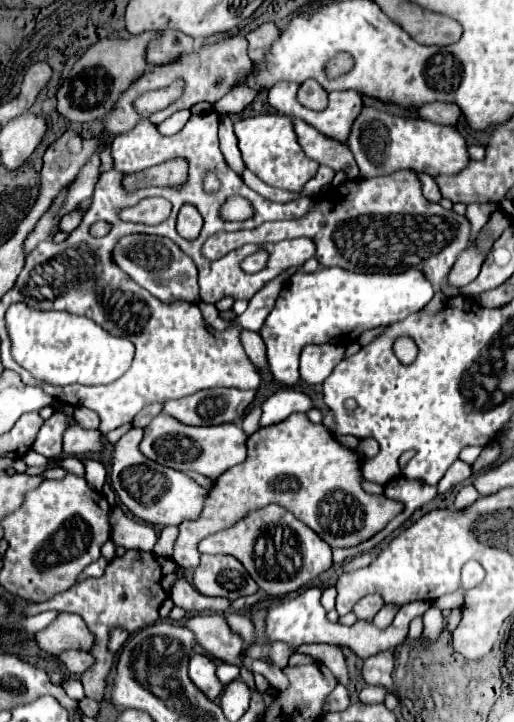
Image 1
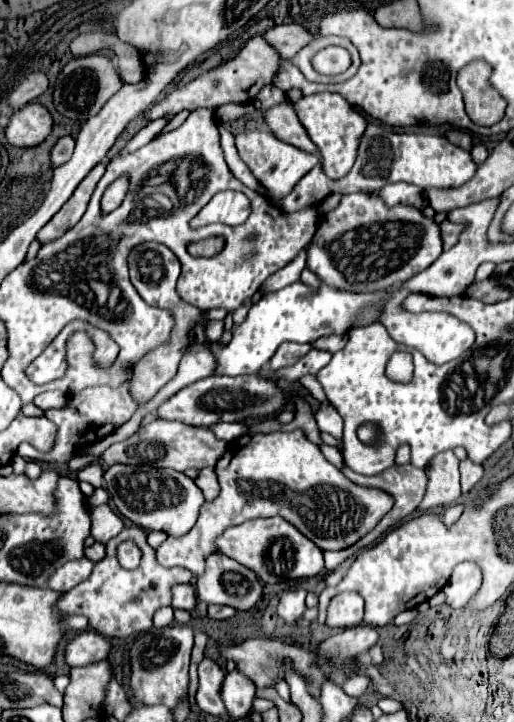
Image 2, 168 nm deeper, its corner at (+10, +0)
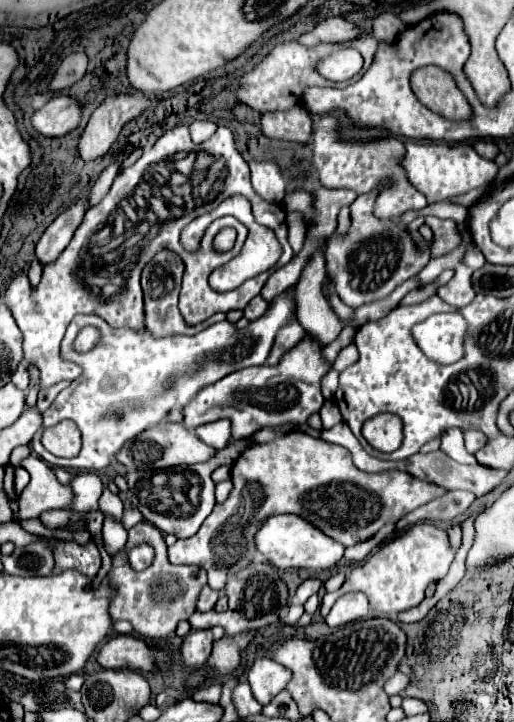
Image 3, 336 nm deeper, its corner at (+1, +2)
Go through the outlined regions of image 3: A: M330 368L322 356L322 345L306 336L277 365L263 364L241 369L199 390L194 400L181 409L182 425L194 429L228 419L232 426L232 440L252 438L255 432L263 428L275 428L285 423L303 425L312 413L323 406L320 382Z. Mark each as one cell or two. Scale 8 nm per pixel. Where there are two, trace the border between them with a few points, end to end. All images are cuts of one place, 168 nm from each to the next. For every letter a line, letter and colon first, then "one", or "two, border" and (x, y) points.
A: one

